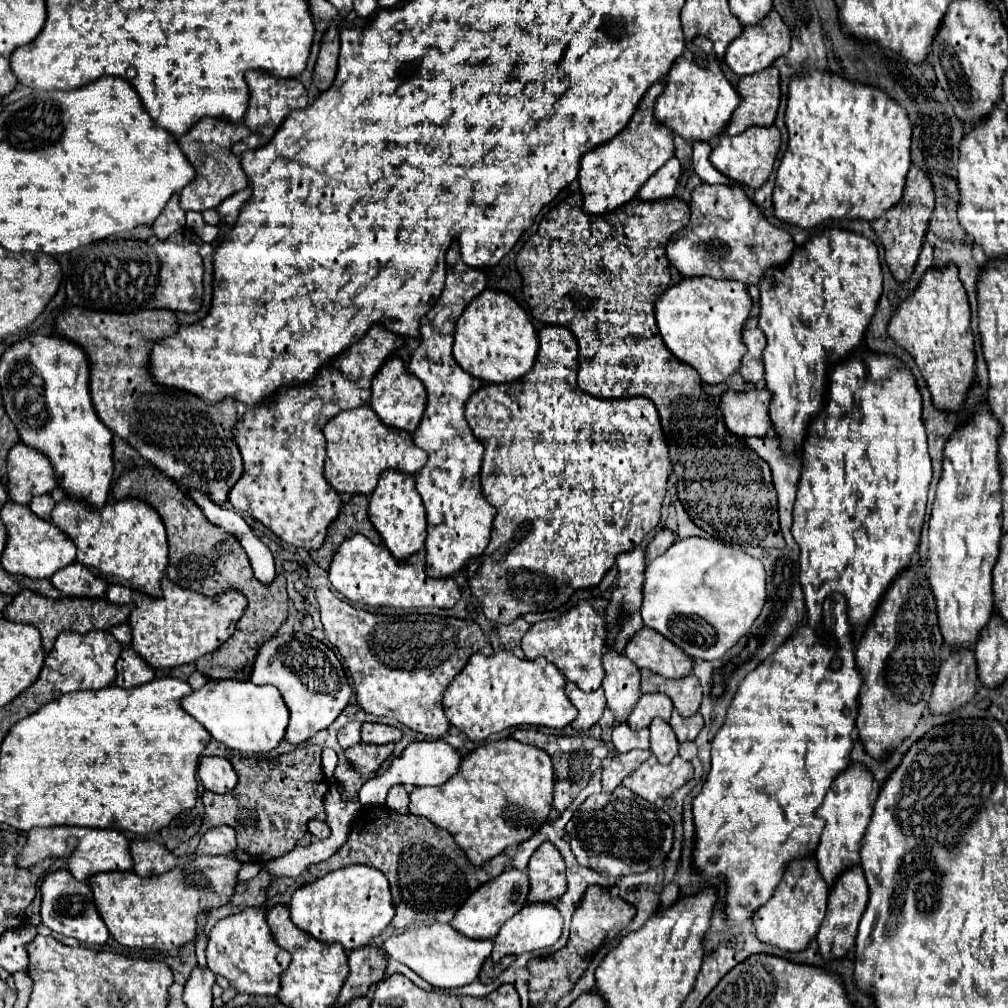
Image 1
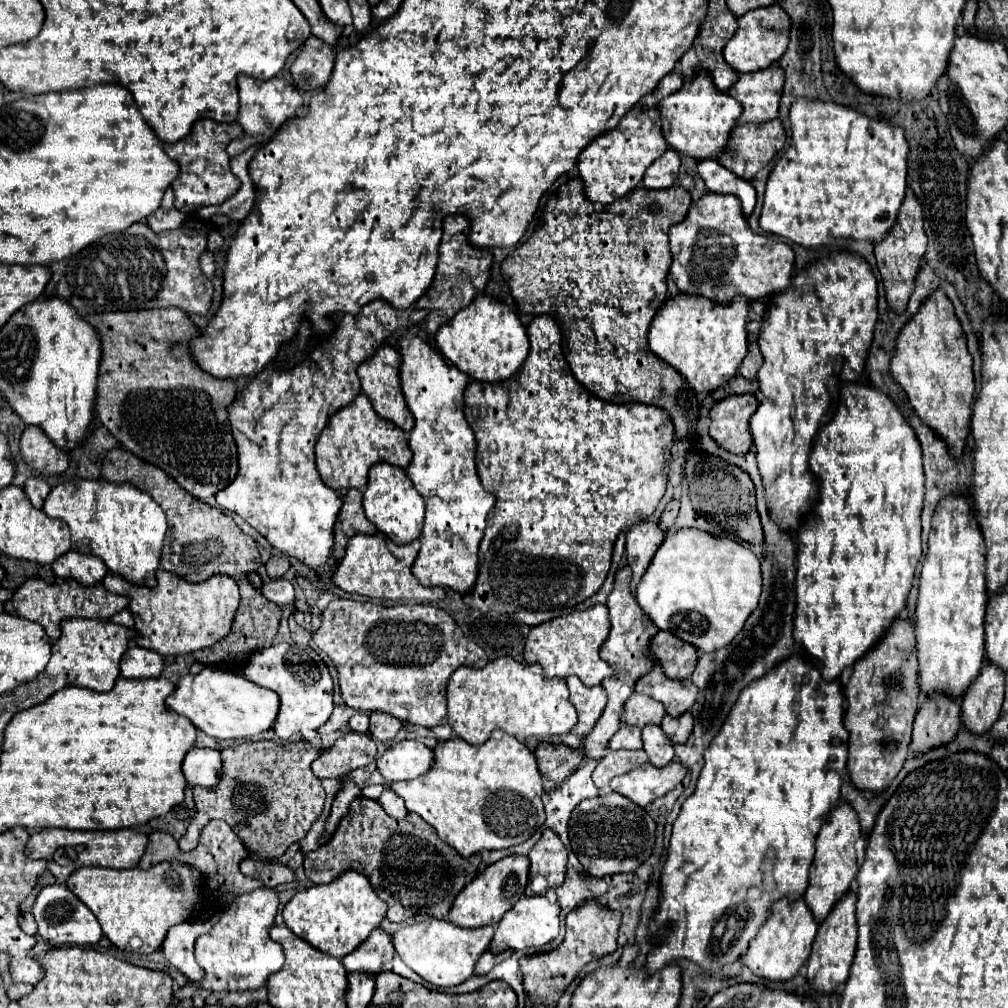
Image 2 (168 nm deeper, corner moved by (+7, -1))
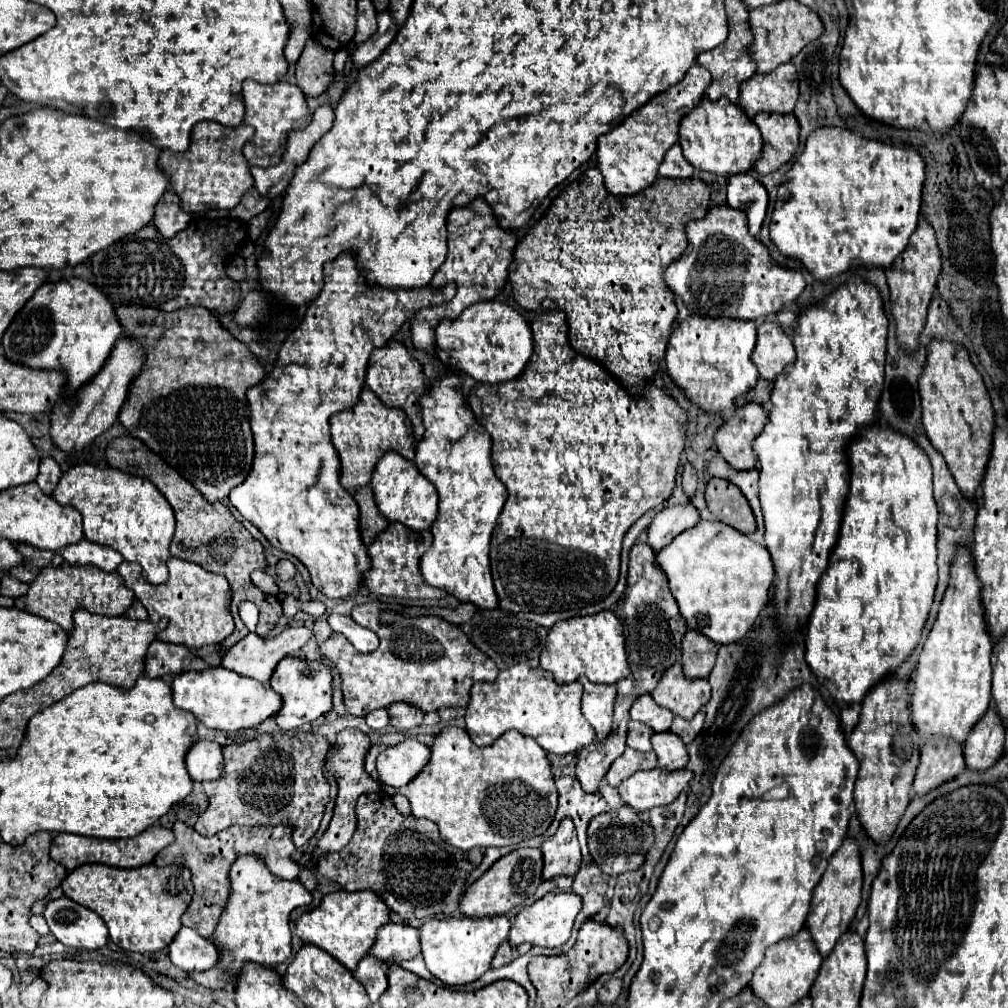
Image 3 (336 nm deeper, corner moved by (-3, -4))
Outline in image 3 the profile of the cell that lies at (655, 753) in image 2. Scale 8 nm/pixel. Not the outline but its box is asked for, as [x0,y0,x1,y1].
[652,731,688,771]

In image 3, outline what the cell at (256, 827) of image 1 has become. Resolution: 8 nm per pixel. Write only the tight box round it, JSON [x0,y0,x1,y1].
[194,733,330,849]

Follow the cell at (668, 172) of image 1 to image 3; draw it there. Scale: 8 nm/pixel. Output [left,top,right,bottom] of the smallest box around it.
[660,143,694,179]

